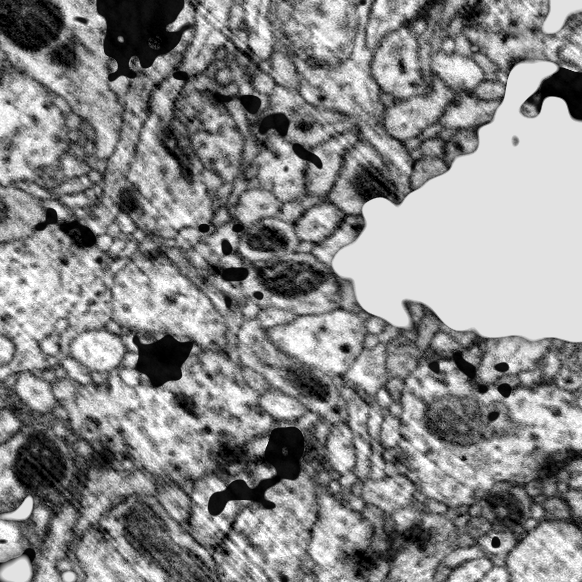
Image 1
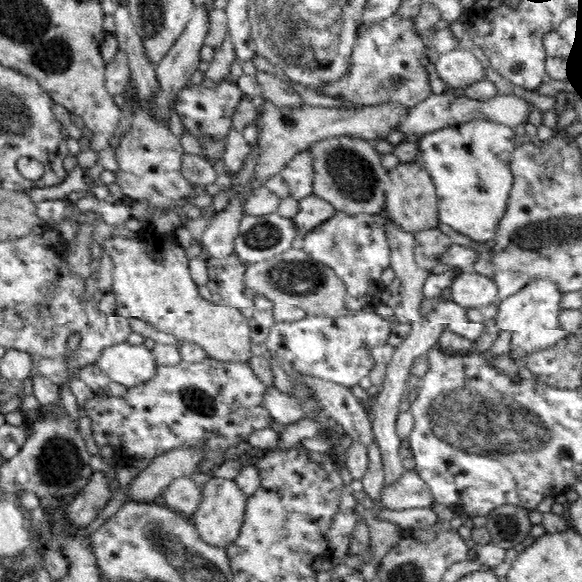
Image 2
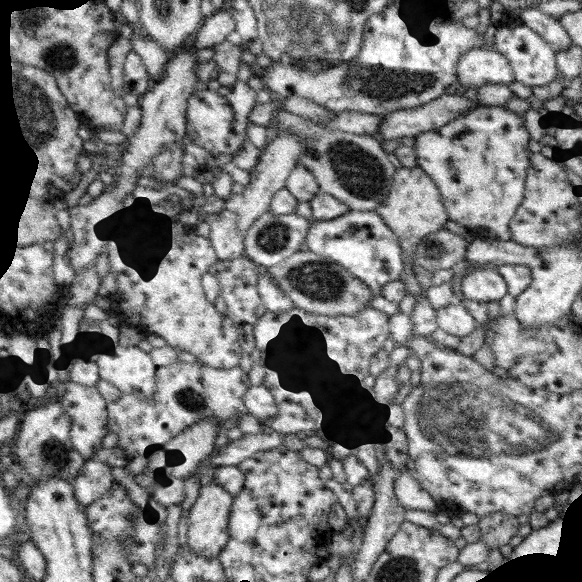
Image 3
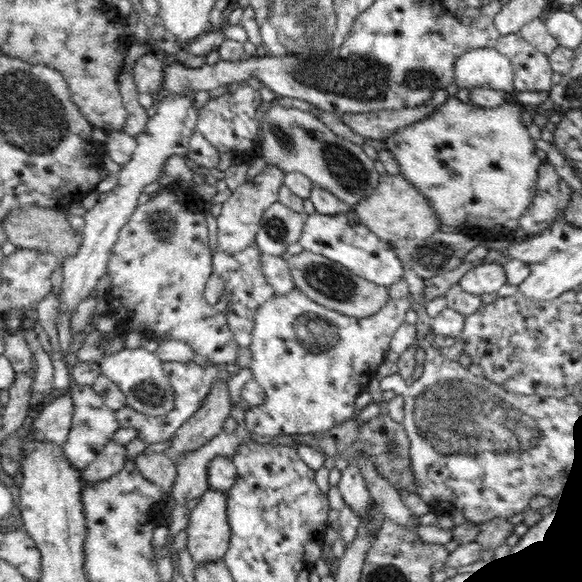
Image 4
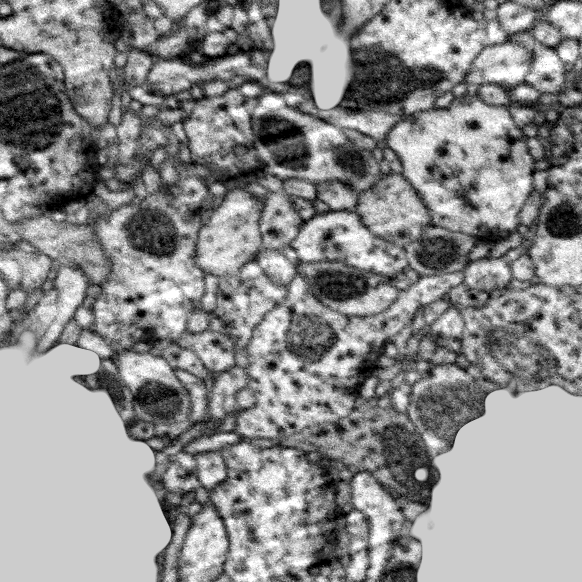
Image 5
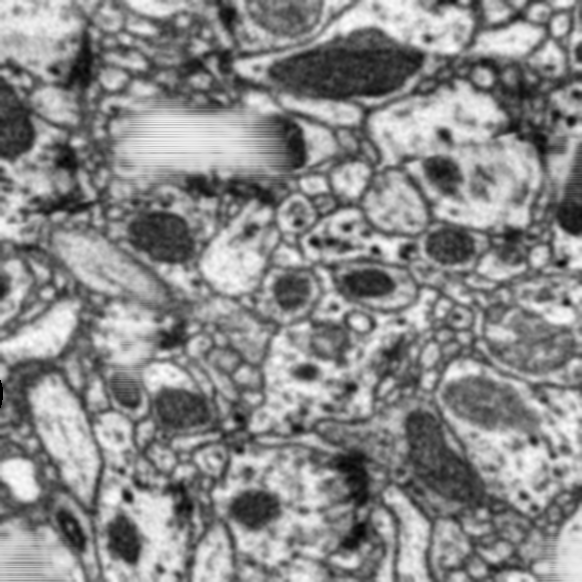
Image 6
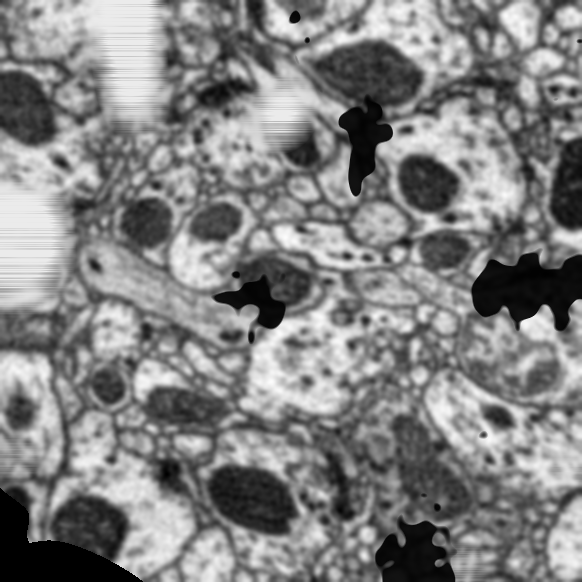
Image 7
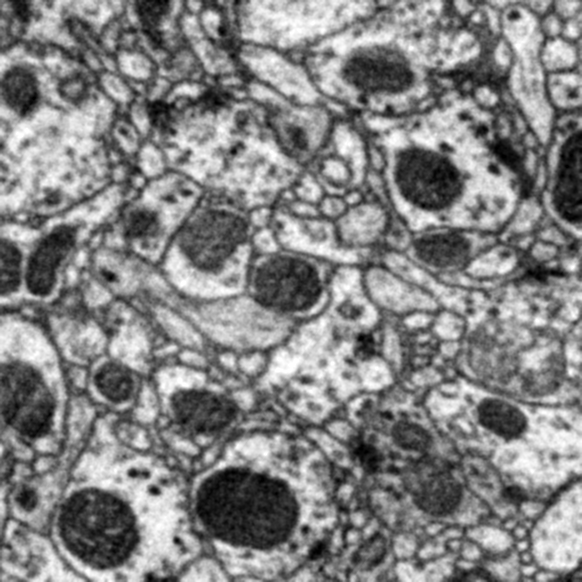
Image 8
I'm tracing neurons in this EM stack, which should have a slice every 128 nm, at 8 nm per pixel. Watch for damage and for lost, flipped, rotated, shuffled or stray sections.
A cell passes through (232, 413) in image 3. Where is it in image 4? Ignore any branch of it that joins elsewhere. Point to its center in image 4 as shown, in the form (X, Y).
(192, 385)

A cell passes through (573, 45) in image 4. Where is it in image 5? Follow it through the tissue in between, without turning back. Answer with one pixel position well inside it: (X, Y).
(571, 18)

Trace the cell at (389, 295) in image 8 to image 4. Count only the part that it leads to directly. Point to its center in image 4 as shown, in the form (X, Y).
(328, 284)

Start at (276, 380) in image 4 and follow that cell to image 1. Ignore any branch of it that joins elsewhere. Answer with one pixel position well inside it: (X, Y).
(330, 341)

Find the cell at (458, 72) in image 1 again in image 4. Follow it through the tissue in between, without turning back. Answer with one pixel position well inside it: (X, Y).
(486, 68)

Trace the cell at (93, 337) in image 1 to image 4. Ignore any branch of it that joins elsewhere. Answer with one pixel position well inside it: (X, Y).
(143, 379)

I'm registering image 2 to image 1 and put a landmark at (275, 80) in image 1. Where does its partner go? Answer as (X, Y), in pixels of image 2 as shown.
(261, 81)

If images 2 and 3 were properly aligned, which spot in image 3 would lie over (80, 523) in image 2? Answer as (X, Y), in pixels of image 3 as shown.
(71, 523)

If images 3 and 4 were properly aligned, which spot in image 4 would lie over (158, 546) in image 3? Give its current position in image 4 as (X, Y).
(161, 540)

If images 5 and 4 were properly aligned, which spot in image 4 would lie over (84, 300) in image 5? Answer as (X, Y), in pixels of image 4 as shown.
(89, 303)

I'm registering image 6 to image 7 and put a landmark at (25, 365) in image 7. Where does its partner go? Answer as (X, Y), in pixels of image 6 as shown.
(41, 369)

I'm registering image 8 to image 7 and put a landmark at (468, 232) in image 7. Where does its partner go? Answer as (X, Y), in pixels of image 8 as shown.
(466, 232)

